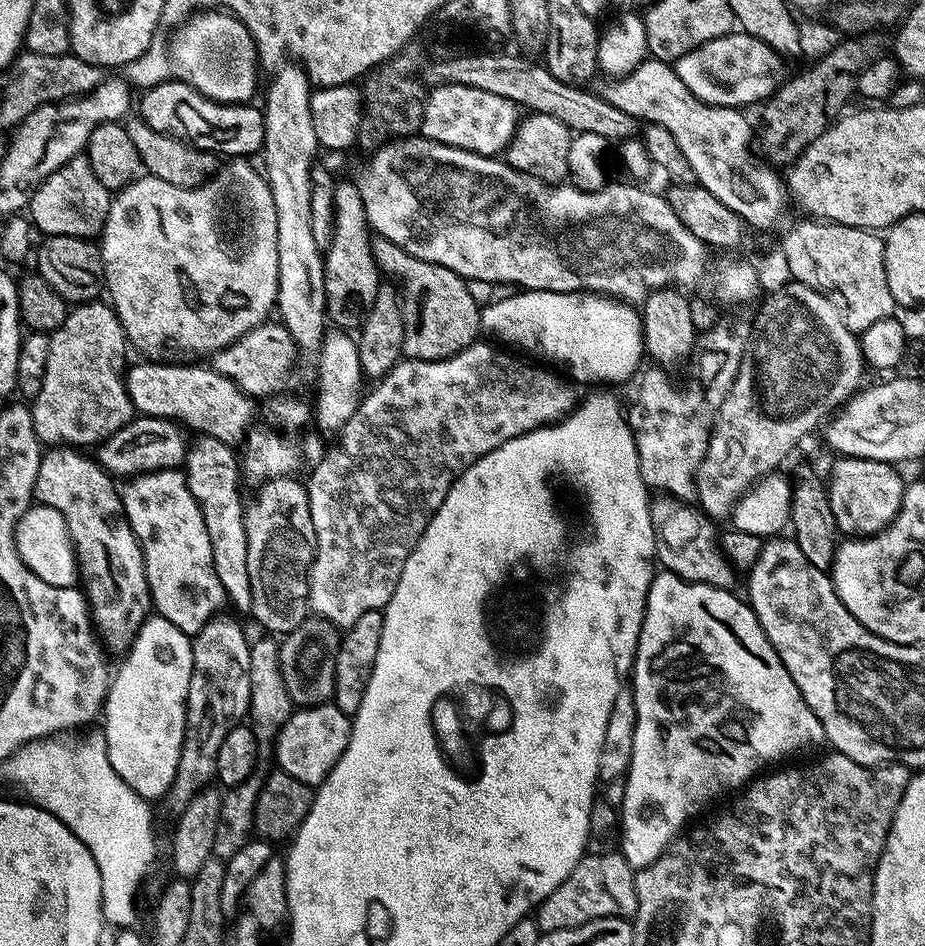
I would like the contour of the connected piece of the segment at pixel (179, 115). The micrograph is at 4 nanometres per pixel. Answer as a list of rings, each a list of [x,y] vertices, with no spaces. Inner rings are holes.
[[[175,78],[164,80],[158,86],[143,89],[141,98],[138,100],[138,116],[146,122],[146,126],[154,126],[167,136],[178,138],[187,144],[193,144],[207,152],[214,152],[224,158],[252,158],[263,149],[264,146],[264,113],[255,103],[245,102],[242,104],[219,104],[194,90],[189,84],[184,84]]]

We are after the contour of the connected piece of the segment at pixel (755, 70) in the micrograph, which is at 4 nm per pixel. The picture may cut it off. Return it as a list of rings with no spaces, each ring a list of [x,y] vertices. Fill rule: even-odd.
[[[733,30],[722,38],[714,38],[690,54],[682,54],[674,62],[682,86],[702,102],[710,106],[747,109],[747,104],[759,105],[768,99],[786,79],[785,57],[775,52],[766,42],[746,34],[743,30]]]

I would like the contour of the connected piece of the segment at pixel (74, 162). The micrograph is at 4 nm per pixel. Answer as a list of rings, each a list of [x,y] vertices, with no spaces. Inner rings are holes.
[[[81,154],[66,162],[54,174],[50,174],[32,193],[26,209],[35,231],[44,236],[73,236],[83,240],[99,237],[106,226],[113,193],[102,182],[90,166],[87,155]]]

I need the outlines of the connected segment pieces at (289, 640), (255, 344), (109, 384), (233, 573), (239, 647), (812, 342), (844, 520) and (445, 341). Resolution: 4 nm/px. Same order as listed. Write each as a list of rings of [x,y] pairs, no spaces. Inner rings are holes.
[[[309,618],[299,628],[287,633],[279,641],[279,646],[282,682],[286,682],[293,705],[311,706],[331,701],[336,689],[333,674],[336,669],[337,633],[325,621]]]
[[[265,322],[242,334],[242,338],[238,338],[230,346],[211,353],[210,367],[218,374],[230,378],[230,382],[239,386],[246,395],[259,398],[283,390],[284,383],[292,376],[296,355],[296,343],[284,325],[279,322]]]
[[[97,298],[69,311],[66,322],[50,335],[46,378],[42,378],[42,390],[30,404],[41,445],[96,446],[134,419],[124,385],[124,348],[124,327],[111,303]]]
[[[201,435],[187,449],[184,461],[184,473],[190,492],[202,510],[202,520],[209,535],[214,570],[222,583],[225,599],[237,609],[239,615],[249,615],[252,611],[250,598],[250,578],[247,569],[246,530],[244,520],[244,501],[240,498],[239,457],[235,449],[213,436]],[[242,613],[242,614],[241,614]]]
[[[218,614],[202,630],[191,637],[192,673],[186,710],[186,730],[182,742],[182,754],[178,758],[178,770],[170,786],[166,803],[179,810],[193,800],[197,792],[209,787],[216,774],[218,746],[231,728],[248,716],[250,702],[250,643],[244,637],[235,615]]]
[[[787,282],[777,292],[763,297],[764,305],[752,324],[752,340],[747,341],[734,386],[716,411],[708,449],[696,471],[698,507],[713,521],[731,517],[732,508],[756,481],[775,472],[796,448],[803,436],[819,429],[836,409],[861,387],[866,365],[857,333],[842,322],[842,314],[818,290],[805,284]]]
[[[846,456],[837,461],[832,468],[832,477],[826,480],[828,501],[834,513],[837,533],[848,538],[875,536],[890,522],[894,522],[902,506],[906,480],[900,477],[901,469],[886,462],[857,456]]]
[[[384,236],[372,241],[372,257],[381,270],[400,268],[400,280],[404,283],[404,296],[408,300],[420,300],[420,309],[404,321],[403,357],[409,360],[438,361],[460,353],[481,335],[480,309],[472,297],[469,281],[430,262],[422,262]]]

